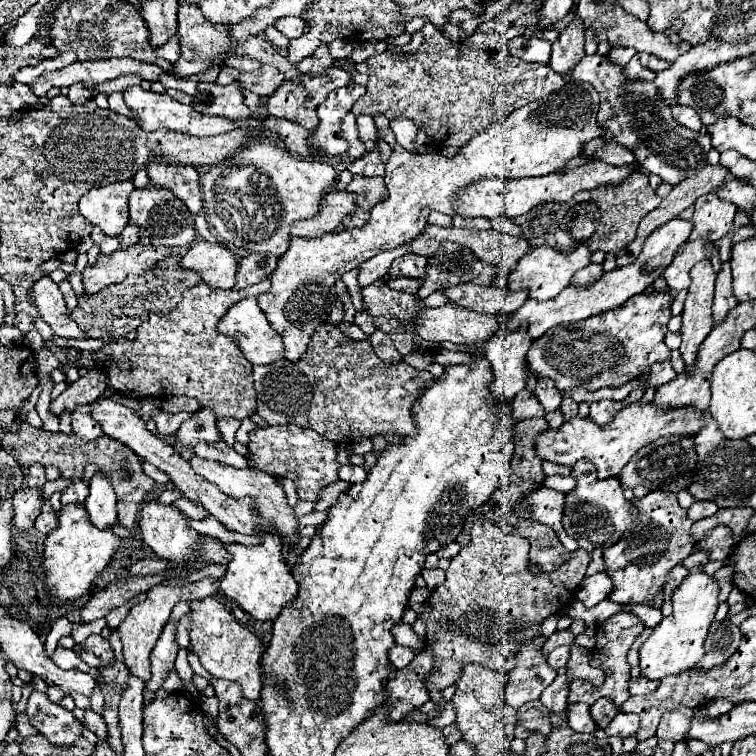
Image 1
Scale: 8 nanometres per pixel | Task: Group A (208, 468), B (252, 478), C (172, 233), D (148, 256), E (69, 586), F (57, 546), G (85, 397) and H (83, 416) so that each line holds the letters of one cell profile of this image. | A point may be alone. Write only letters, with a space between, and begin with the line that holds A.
A B
C
D
E F
G
H

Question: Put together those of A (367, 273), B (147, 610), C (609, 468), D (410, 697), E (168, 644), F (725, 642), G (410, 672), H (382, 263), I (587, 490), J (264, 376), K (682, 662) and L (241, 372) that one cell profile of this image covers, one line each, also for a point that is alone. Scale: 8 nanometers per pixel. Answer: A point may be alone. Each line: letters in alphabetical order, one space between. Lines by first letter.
A H
B
C
D G
E
F
I
J
K
L

